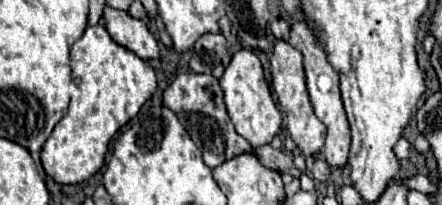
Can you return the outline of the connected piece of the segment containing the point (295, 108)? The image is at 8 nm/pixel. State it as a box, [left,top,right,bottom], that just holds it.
[271,41,325,155]

